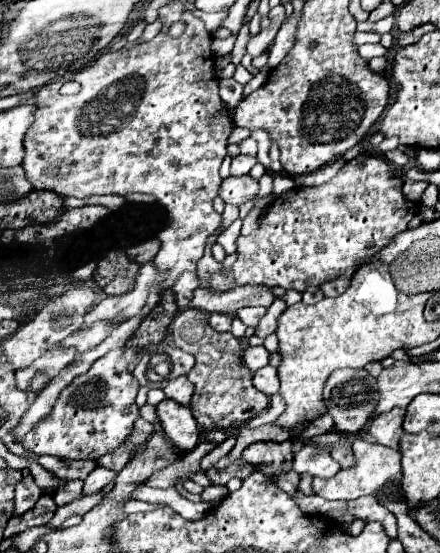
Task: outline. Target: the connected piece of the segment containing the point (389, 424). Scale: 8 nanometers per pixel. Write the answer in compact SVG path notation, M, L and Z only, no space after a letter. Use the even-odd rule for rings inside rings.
M390 410L386 414L370 418L370 422L362 432L374 438L378 444L398 450L398 438L404 434L402 418L404 418L404 410Z

